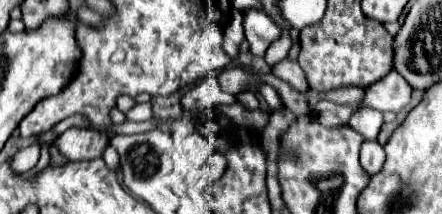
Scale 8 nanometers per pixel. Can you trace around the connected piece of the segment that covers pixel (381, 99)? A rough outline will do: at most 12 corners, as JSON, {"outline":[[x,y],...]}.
{"outline":[[396,71],[366,87],[360,107],[398,113],[412,87]]}

